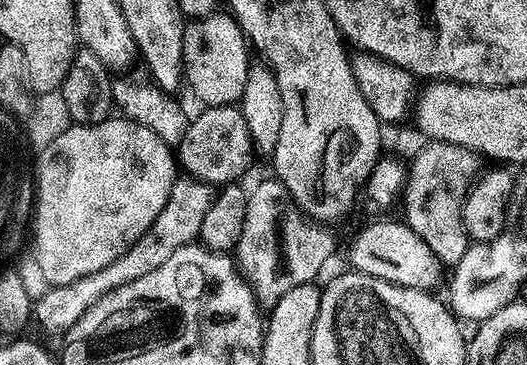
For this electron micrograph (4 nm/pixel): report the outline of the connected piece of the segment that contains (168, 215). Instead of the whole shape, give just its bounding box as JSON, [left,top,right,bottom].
[36,177,213,337]

